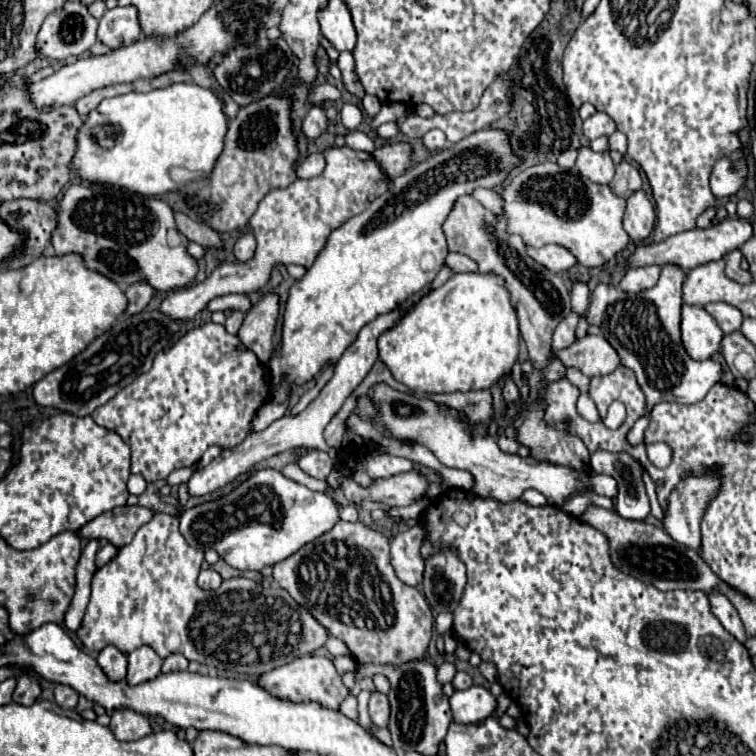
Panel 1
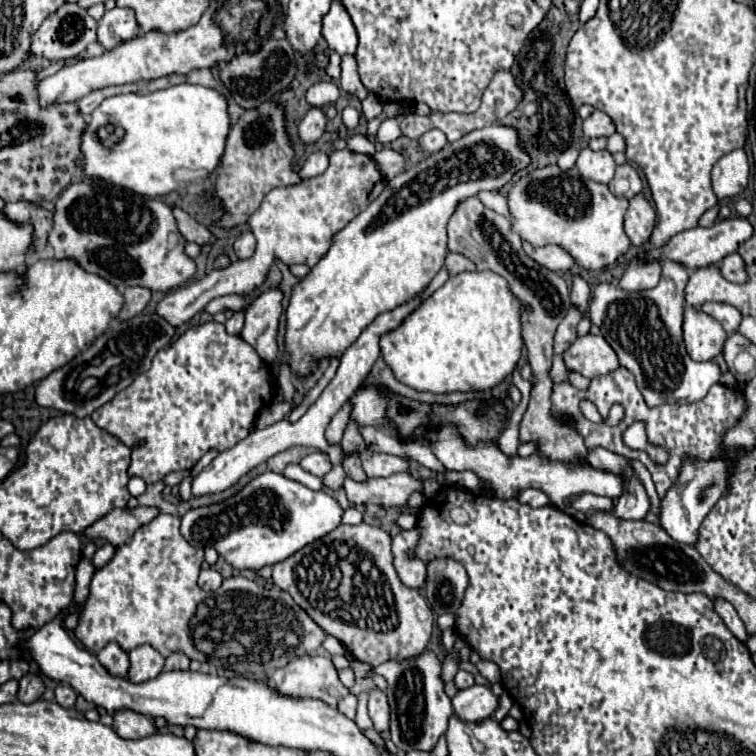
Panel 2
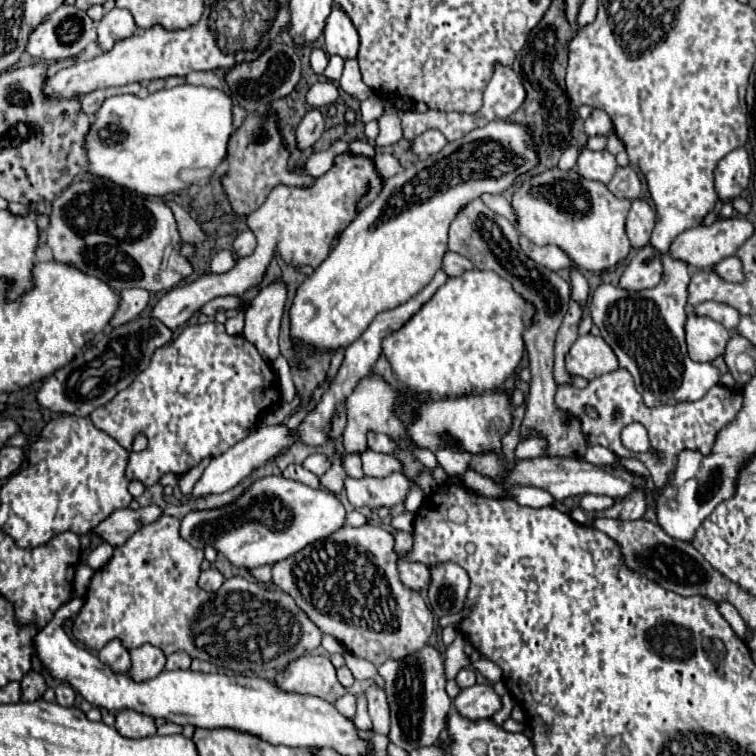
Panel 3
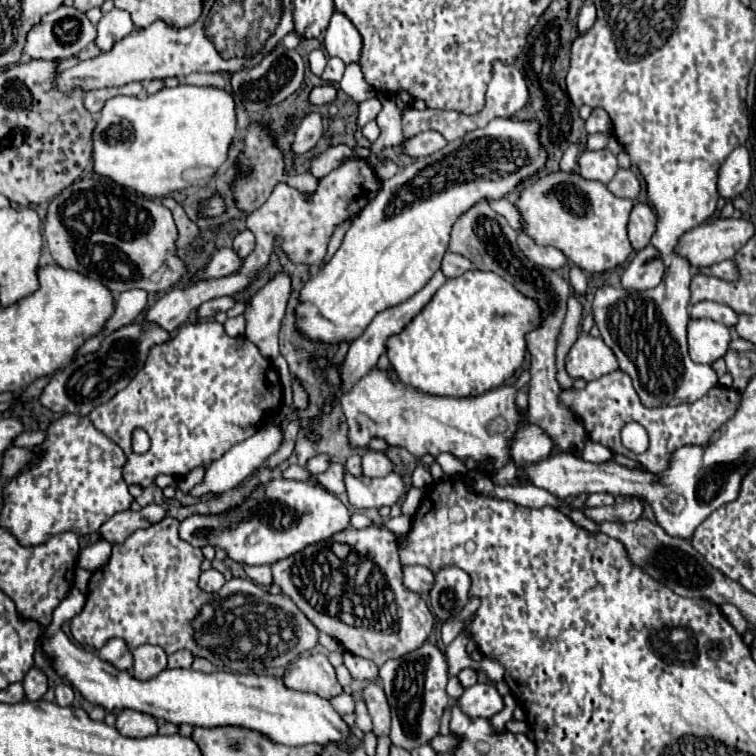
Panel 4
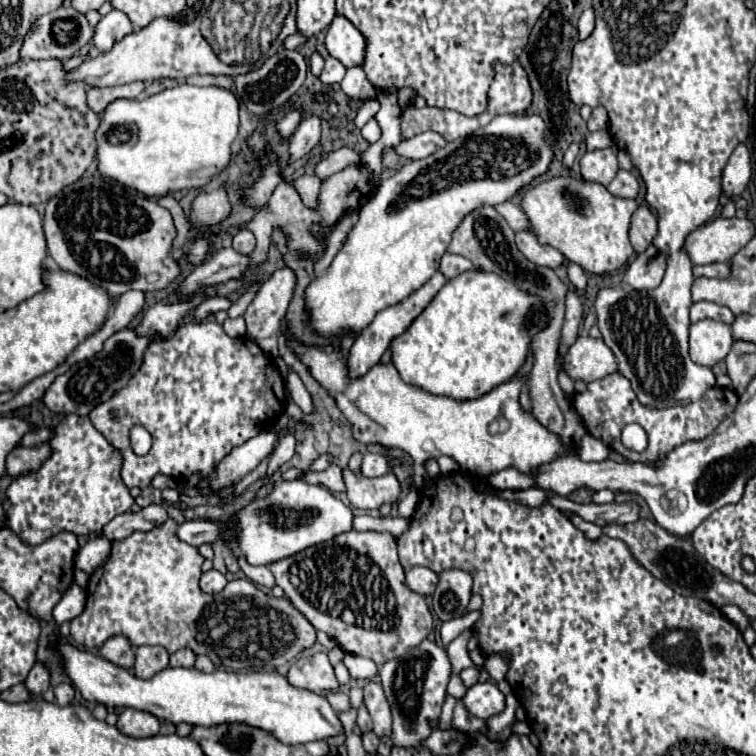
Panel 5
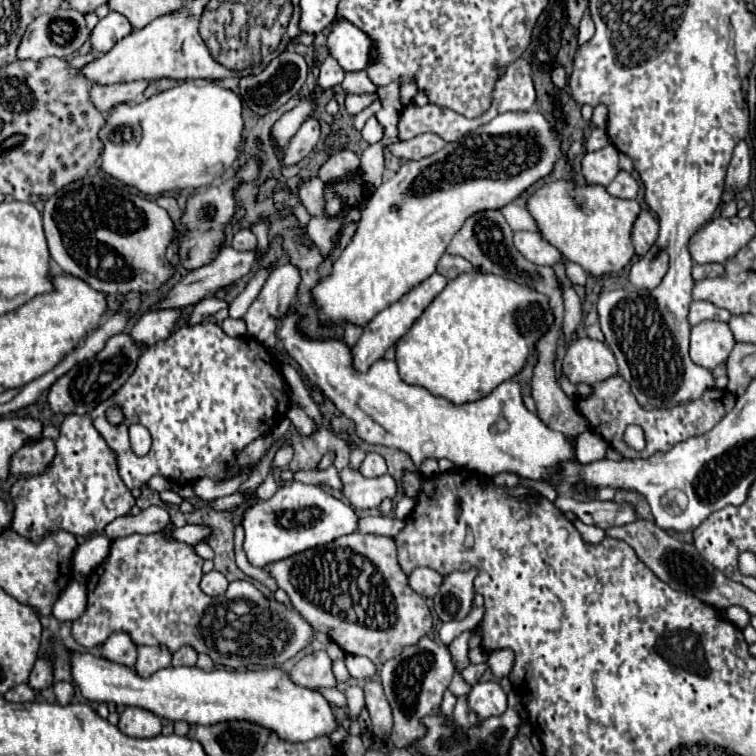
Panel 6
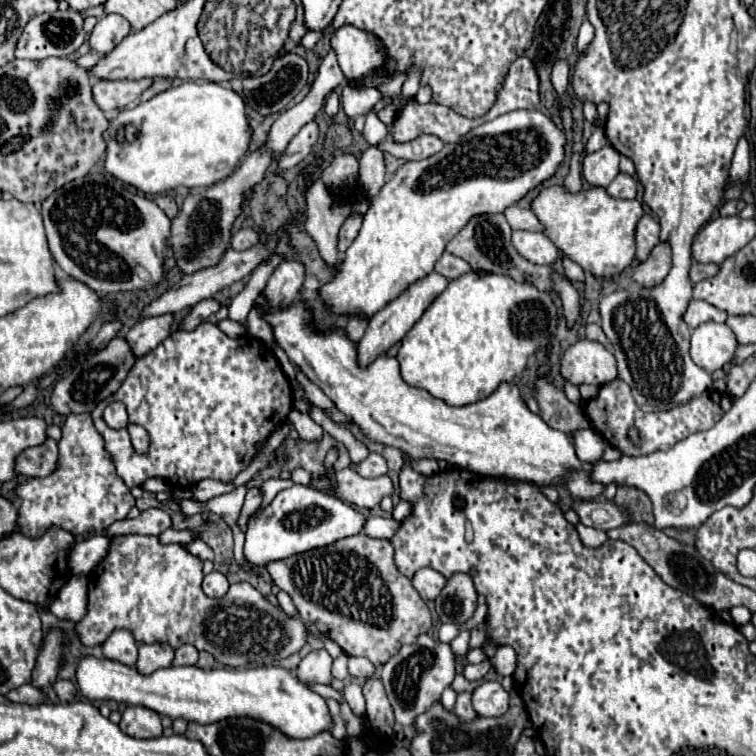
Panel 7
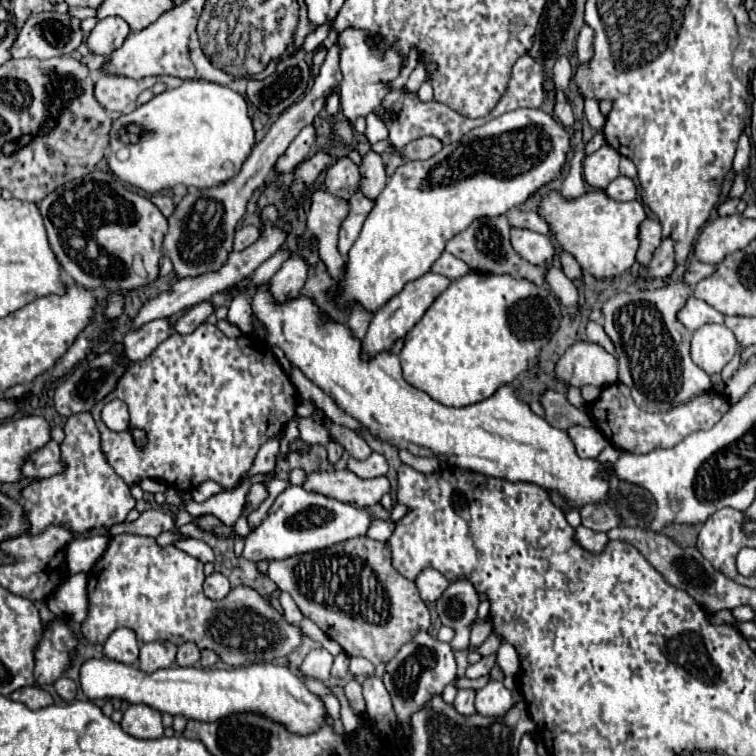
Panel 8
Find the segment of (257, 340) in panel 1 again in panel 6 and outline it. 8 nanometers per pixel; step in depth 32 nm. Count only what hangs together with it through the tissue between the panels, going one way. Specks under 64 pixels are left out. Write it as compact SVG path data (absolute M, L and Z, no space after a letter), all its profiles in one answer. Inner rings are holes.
M294 264L276 266L262 292L248 308L244 322L248 334L270 350L276 350L276 316L282 316L296 300L300 286L300 268Z

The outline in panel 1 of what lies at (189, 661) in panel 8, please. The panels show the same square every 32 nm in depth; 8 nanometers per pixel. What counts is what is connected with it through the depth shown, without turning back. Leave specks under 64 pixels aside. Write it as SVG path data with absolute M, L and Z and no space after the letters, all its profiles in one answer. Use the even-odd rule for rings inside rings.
M172 654L164 660L162 672L174 672L174 670L186 670L186 668L188 668L188 660L180 654Z

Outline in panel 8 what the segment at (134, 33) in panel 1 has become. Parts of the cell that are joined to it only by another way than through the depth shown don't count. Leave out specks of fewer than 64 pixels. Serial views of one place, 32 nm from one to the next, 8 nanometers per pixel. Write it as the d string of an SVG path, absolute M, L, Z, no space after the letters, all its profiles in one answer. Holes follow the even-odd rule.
M110 16L96 24L96 28L90 32L86 40L86 46L92 54L110 56L116 48L120 48L120 44L124 44L128 34L130 34L128 24L118 16Z

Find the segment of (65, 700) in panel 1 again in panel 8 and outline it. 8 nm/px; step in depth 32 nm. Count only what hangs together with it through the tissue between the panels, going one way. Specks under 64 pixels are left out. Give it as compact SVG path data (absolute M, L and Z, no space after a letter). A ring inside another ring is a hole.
M62 676L60 680L56 680L54 688L56 688L58 696L64 698L66 702L72 702L72 700L76 698L76 690L78 690L78 686L76 686L74 680L70 680L70 678L66 678L66 676Z

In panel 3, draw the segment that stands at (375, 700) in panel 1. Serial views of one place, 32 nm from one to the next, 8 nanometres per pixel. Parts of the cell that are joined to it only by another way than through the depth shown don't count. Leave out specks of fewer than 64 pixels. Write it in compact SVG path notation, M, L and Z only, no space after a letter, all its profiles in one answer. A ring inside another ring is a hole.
M374 684L364 694L368 698L368 712L374 722L374 732L388 734L390 732L390 708L388 708L384 690L378 684Z

